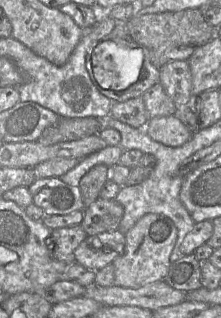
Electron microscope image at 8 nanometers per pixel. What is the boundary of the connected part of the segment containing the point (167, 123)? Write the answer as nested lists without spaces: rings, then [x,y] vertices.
[[[178,115],[150,118],[144,130],[154,141],[169,147],[180,147],[192,137]]]

